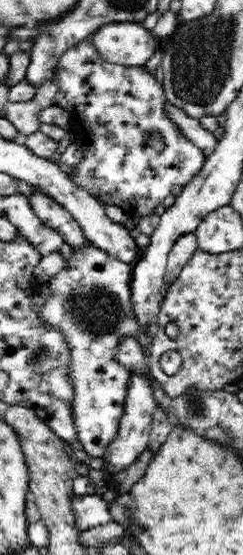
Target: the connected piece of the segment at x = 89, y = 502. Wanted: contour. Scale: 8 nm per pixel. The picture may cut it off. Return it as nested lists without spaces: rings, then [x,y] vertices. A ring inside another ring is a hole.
[[[96,494],[76,495],[71,503],[76,529],[87,531],[112,525],[109,504]]]

